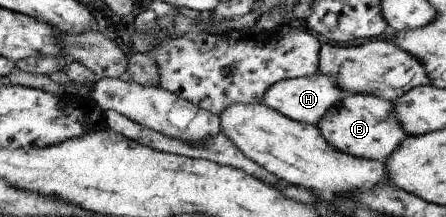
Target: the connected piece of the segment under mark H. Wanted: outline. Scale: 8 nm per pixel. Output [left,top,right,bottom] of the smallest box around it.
[263,72,350,125]

